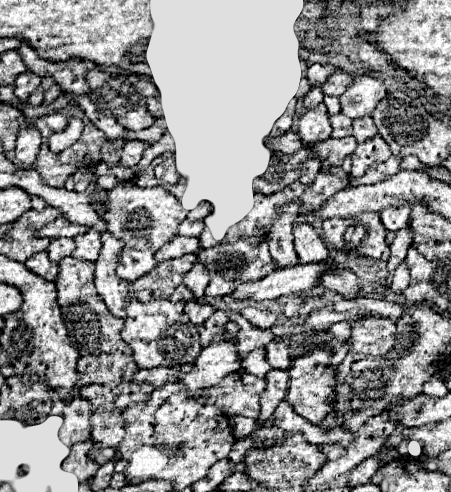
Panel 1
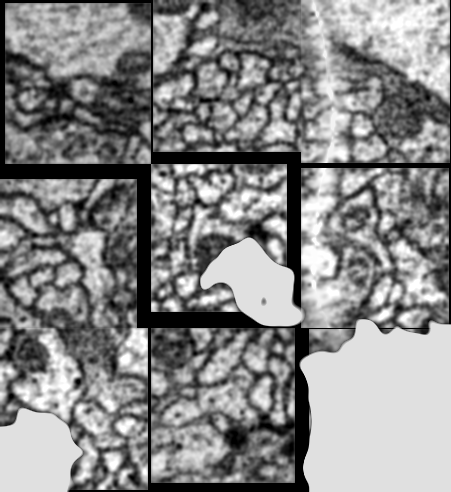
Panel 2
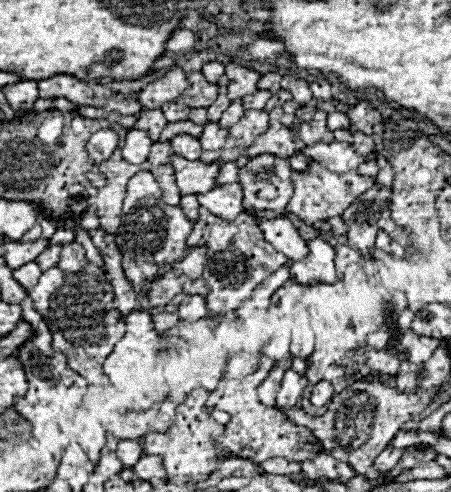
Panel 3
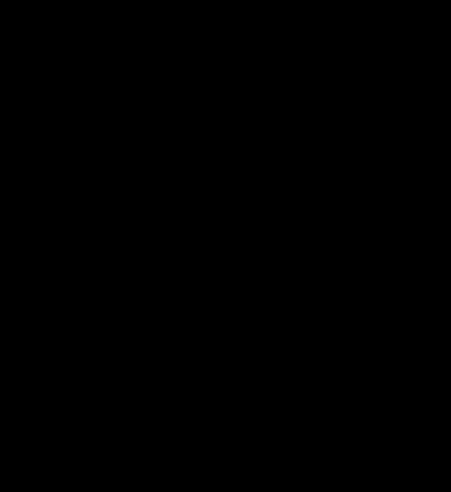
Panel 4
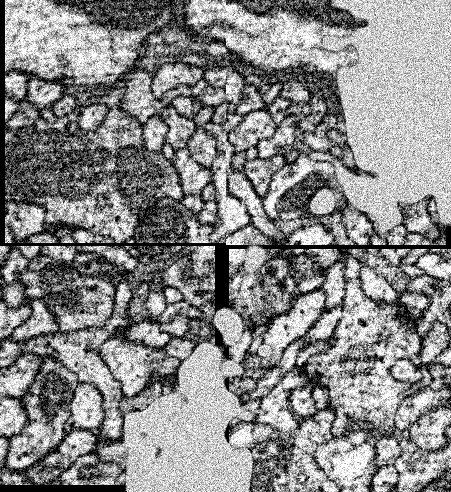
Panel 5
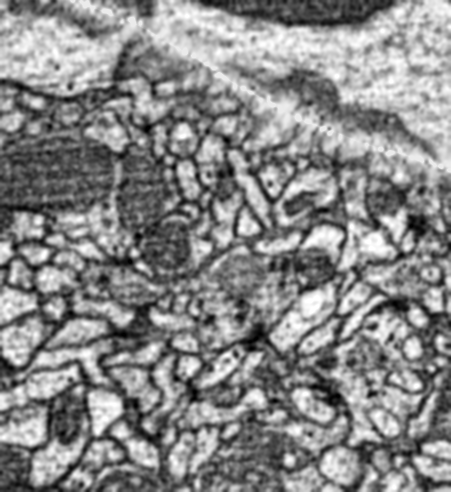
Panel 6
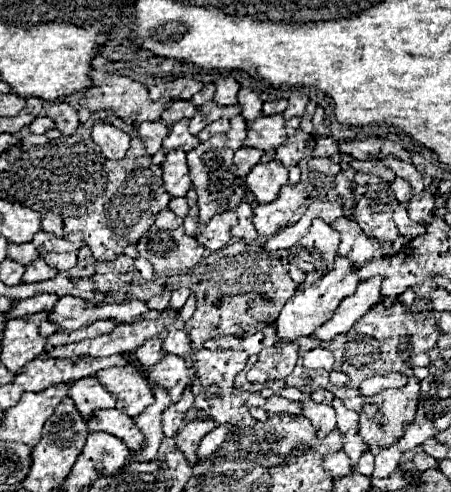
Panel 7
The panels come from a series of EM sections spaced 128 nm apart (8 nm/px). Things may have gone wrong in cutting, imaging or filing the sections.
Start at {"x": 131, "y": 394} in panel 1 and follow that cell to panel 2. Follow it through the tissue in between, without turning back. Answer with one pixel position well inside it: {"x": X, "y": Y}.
{"x": 98, "y": 424}

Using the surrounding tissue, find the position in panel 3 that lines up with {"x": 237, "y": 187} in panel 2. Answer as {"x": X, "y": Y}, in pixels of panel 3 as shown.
{"x": 245, "y": 197}

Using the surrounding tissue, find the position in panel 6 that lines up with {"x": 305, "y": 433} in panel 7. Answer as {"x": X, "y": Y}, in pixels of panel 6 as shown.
{"x": 312, "y": 436}

